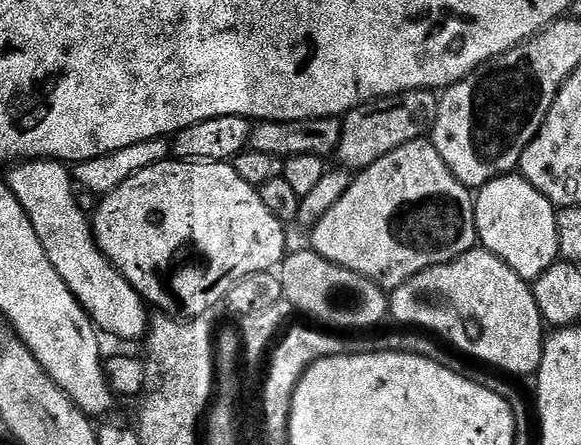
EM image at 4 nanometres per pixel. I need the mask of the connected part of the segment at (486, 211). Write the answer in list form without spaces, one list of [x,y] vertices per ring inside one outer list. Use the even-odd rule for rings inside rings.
[[[519,174],[504,175],[481,187],[475,197],[476,233],[483,249],[491,251],[508,267],[527,282],[533,282],[538,276],[559,259],[557,209],[552,202]]]

